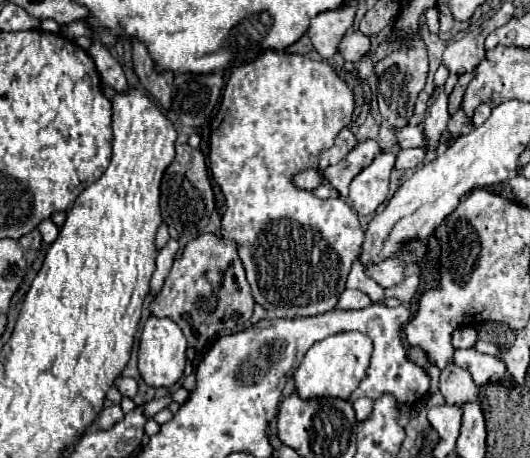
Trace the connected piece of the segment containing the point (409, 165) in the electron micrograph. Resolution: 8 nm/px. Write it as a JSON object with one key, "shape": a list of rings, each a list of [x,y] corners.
{"shape":[[[417,147],[417,149],[403,149],[399,151],[397,155],[397,161],[395,161],[395,167],[397,169],[413,169],[417,167],[419,163],[423,163],[425,159],[425,147]]]}

